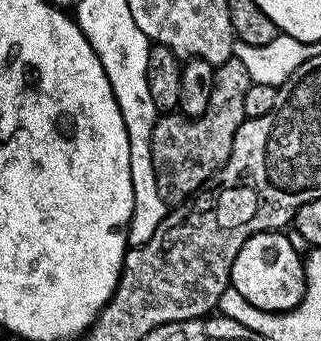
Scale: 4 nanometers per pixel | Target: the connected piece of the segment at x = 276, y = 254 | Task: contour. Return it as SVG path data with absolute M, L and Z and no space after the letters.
M281 230L260 232L247 242L243 242L243 250L235 254L235 262L231 266L229 283L251 306L264 312L292 312L299 306L305 296L305 270L303 256L285 237Z

